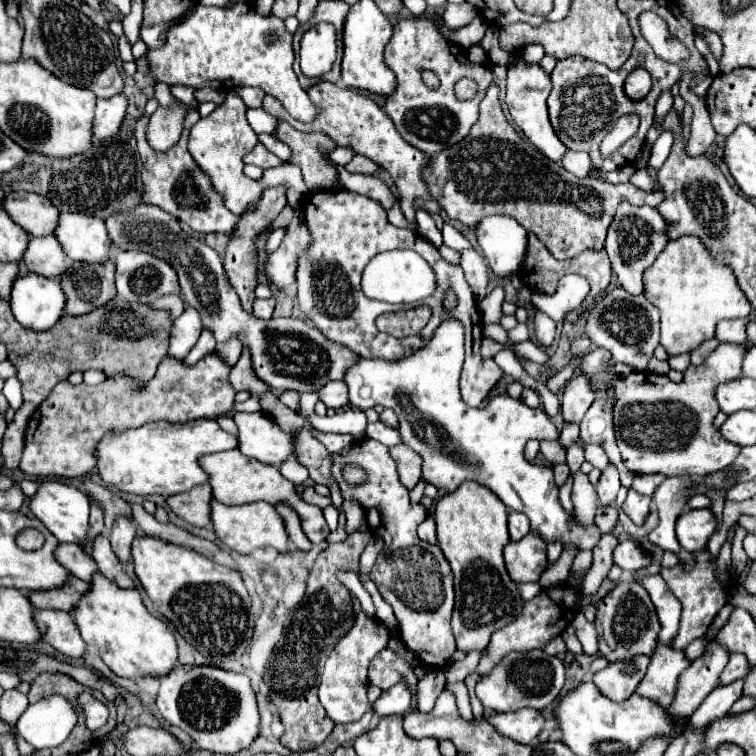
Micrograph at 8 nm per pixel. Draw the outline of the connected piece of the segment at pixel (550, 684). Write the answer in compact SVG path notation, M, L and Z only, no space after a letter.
M532 649L528 653L512 651L490 673L478 679L476 695L482 701L484 709L492 713L508 713L522 707L532 707L540 711L550 705L562 691L564 673L564 663L542 649Z

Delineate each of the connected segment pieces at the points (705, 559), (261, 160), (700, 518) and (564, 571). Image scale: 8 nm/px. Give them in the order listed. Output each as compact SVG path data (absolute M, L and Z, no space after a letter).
M700 553L696 557L696 567L690 573L684 573L682 567L676 565L672 569L662 569L660 575L664 577L664 581L670 587L670 591L674 593L674 597L682 603L680 631L678 631L678 635L674 639L674 649L682 651L694 639L702 639L704 637L704 633L706 633L708 625L712 623L712 619L716 617L716 613L726 605L728 585L722 585L714 577L714 563L710 563L710 553Z
M256 145L256 149L252 151L252 153L248 153L246 157L244 157L244 161L246 163L254 163L254 165L258 165L258 167L262 167L262 169L268 169L272 167L276 167L276 165L280 165L282 161L276 157L276 155L272 155L264 145Z
M692 509L678 517L676 537L684 551L700 551L716 529L716 519L708 509Z
M572 545L563 547L560 558L542 573L538 583L542 588L564 585L567 582L570 568L577 554L577 549Z

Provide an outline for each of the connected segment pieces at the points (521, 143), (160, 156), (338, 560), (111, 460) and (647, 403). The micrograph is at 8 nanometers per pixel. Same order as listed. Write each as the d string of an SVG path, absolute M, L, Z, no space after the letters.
M490 85L486 97L482 99L480 117L470 129L468 137L440 151L438 155L430 155L428 165L424 165L424 181L428 181L428 193L432 193L432 199L446 211L448 217L458 219L466 225L476 225L486 215L506 213L514 217L528 233L534 233L546 245L546 249L560 261L572 259L584 249L602 249L606 239L606 229L612 223L616 207L624 197L632 205L650 205L650 207L658 207L664 201L664 193L660 189L646 193L634 187L632 183L612 185L612 183L600 183L596 179L580 179L568 173L556 161L548 161L548 157L544 157L528 141L524 141L506 121L502 107L498 103L496 85Z
M188 109L184 119L184 133L180 141L168 149L168 151L146 151L142 153L142 201L148 205L156 205L170 215L174 215L178 221L186 223L196 233L228 233L232 235L240 217L230 213L220 195L212 189L208 177L198 169L192 155L186 149L186 139L190 133L190 127L200 119L196 109Z
M357 531L343 542L328 545L318 555L308 577L306 595L298 605L296 613L290 615L282 639L272 651L268 665L270 703L276 705L280 721L284 725L284 735L280 737L280 743L290 751L308 751L318 747L334 727L334 721L326 715L324 707L318 701L320 669L324 669L324 661L328 659L328 653L334 649L336 641L340 641L340 637L344 637L344 633L348 633L354 623L350 591L338 583L334 571L358 571L360 553L368 545L370 538L370 532Z
M198 419L182 425L152 421L136 429L108 433L108 437L104 437L104 441L100 441L96 447L96 469L106 485L112 485L122 493L158 493L168 497L208 481L208 475L198 465L198 457L214 451L234 449L238 445L238 439L226 435L216 419Z
M722 343L700 367L690 365L684 371L680 383L672 383L666 375L656 375L650 371L634 371L626 379L616 381L616 405L614 405L614 427L618 437L618 447L622 451L622 461L632 473L664 473L664 475L698 475L706 477L720 469L726 469L740 453L740 445L722 439L720 431L712 425L718 415L718 403L714 399L714 389L718 383L742 375L742 359L746 355L744 345Z

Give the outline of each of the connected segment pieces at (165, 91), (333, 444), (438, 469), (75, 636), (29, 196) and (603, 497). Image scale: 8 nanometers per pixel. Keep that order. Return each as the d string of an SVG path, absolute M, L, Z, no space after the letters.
M158 83L158 85L156 85L156 89L154 89L154 99L156 99L162 107L164 107L164 105L176 105L176 103L178 103L178 99L172 97L170 87L168 87L166 83Z
M308 427L308 429L310 429L310 433L312 433L320 443L324 443L324 445L326 445L326 449L328 449L330 453L336 453L336 451L340 451L340 449L344 449L344 447L348 447L348 445L352 445L352 443L354 443L354 437L352 437L352 435L324 433L324 431L312 429L312 427Z
M453 318L443 321L435 330L434 337L427 345L412 353L412 357L404 357L400 361L384 361L384 359L366 359L358 357L358 361L348 367L344 375L344 383L348 385L348 401L352 407L370 409L376 405L390 407L398 415L400 421L400 435L404 445L412 447L416 453L422 455L422 477L428 483L434 483L438 489L454 491L464 479L474 479L486 487L490 487L508 509L522 511L528 515L530 525L534 531L542 535L544 541L562 541L574 543L578 549L592 549L600 539L600 531L596 525L582 527L568 517L562 505L558 503L558 487L554 483L552 467L538 467L530 465L524 459L524 445L530 439L536 441L556 441L558 429L550 421L550 417L542 409L530 409L520 399L512 399L508 395L498 395L489 399L487 405L481 409L470 409L460 399L459 378L464 362L464 329L462 324Z
M34 609L32 617L36 627L42 631L42 639L56 651L70 657L82 657L86 653L86 643L82 641L72 621L72 613L56 609Z
M8 193L4 197L2 209L20 225L26 229L28 235L42 237L52 235L56 221L58 221L58 209L50 203L50 199L36 195L36 193Z
M608 465L608 467L602 471L602 477L600 477L598 483L596 483L596 491L598 491L600 505L610 505L610 503L616 499L618 489L620 489L618 471L616 471L614 465Z

